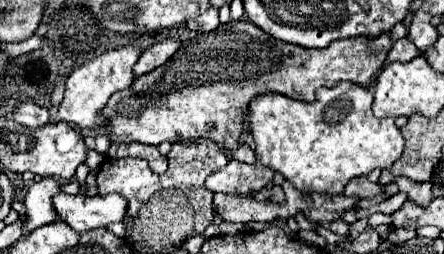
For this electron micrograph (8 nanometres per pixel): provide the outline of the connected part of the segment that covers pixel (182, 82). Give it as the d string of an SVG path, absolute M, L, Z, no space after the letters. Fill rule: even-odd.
M238 20L194 36L182 42L182 46L158 70L140 76L134 88L116 92L108 100L102 116L106 116L104 128L108 128L110 142L158 146L160 142L208 138L232 152L244 130L242 110L246 112L256 96L280 92L294 100L312 102L316 88L332 88L342 80L368 88L384 68L392 48L392 34L384 32L374 40L366 36L336 40L328 48L314 50L276 40L248 20ZM290 64L296 68L286 68Z

